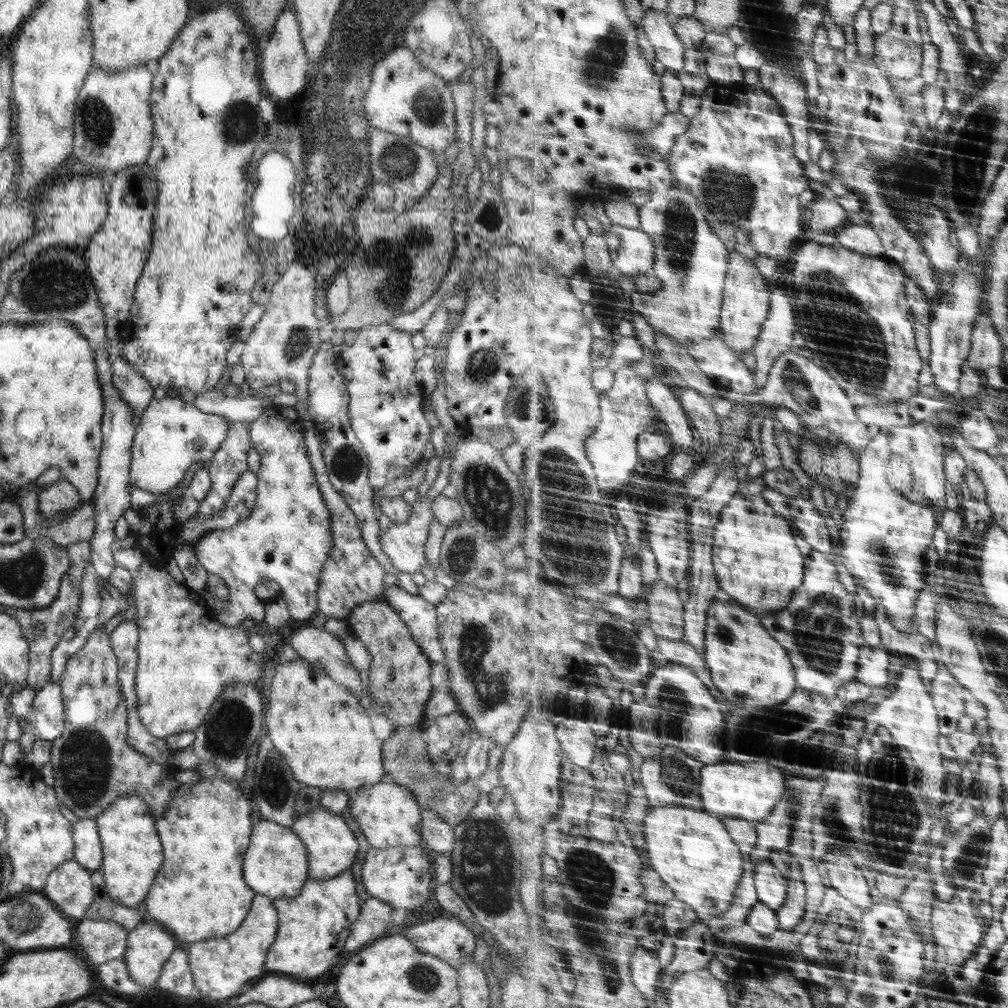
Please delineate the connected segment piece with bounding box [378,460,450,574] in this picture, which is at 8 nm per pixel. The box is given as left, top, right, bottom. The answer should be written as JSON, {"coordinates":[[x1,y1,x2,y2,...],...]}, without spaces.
{"coordinates":[[448,460,440,462,439,473,435,481,431,485,431,489,426,493,426,496,420,497,411,504,410,515,403,524,391,524,390,528,386,528,384,532,380,532,378,540,382,548,382,552,390,559,390,564,398,571,408,572,410,574,421,571,426,564,424,555,424,544,429,534,429,526,435,516,432,512,432,500,434,500,440,491,444,490,449,484,448,480]]}

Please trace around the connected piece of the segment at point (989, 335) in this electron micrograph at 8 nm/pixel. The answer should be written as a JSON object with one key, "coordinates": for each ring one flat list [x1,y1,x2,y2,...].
{"coordinates":[[989,312,981,314,977,319,974,337,973,349,967,359,972,367,976,367,980,371,990,368,990,366,1001,367,1004,365,1002,337,1000,337,996,323]]}

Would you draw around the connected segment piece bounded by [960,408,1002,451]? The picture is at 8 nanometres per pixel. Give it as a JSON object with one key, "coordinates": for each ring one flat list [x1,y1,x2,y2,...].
{"coordinates":[[978,409,976,414,973,412,964,418,960,429,964,433,964,437,978,449,986,451,992,446,1000,445,1000,434,996,432,992,420,988,418,988,414,984,410]]}

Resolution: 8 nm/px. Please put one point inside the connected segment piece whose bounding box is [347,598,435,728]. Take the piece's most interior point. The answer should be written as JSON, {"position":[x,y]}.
{"position":[398,683]}

